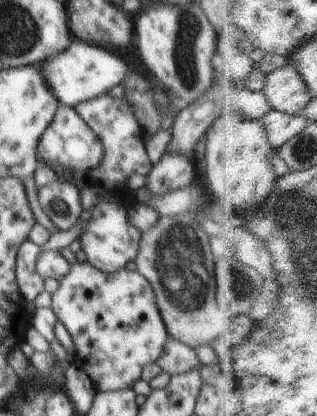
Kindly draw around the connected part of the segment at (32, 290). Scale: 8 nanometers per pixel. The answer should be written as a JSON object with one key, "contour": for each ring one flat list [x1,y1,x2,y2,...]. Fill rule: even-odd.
{"contour":[[31,240,25,241,17,252,16,275,19,291,24,299,31,303,43,288,43,277,37,273,37,257,41,253,39,246]]}

